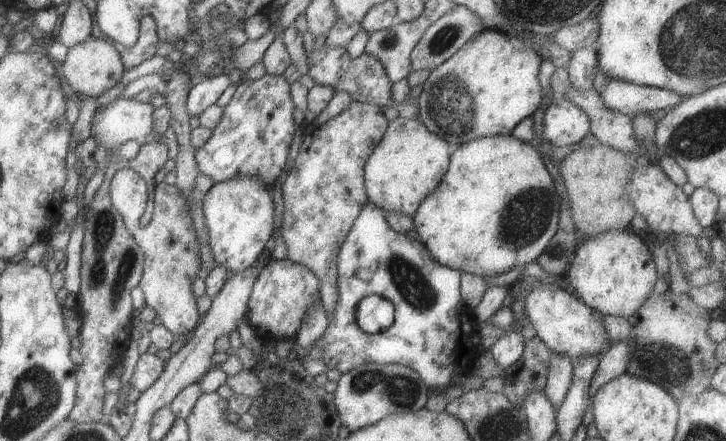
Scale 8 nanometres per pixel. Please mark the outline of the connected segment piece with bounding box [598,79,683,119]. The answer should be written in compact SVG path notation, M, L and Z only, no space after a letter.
M609 79L605 88L598 93L609 110L617 110L631 119L637 112L648 113L650 110L667 110L677 106L683 96L645 85L636 85L624 80Z

